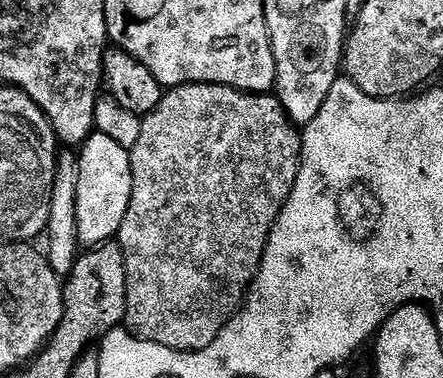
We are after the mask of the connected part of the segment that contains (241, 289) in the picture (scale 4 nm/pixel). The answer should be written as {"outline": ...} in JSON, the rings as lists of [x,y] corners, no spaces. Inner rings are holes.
{"outline":[[[186,83],[180,87],[164,90],[161,101],[153,113],[142,116],[141,138],[137,145],[129,148],[131,152],[131,200],[125,213],[125,221],[121,221],[121,229],[117,241],[125,257],[125,273],[127,274],[127,318],[126,326],[138,339],[157,341],[157,345],[165,345],[174,351],[200,351],[221,333],[236,311],[247,298],[247,291],[255,280],[259,266],[265,253],[265,245],[281,209],[287,203],[289,193],[297,181],[299,164],[303,162],[303,136],[300,128],[292,123],[278,97],[271,93],[248,93],[238,91],[235,87],[226,87],[216,83]]]}

